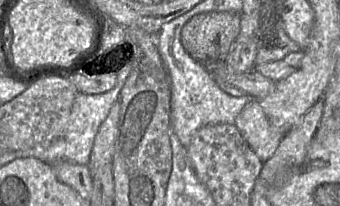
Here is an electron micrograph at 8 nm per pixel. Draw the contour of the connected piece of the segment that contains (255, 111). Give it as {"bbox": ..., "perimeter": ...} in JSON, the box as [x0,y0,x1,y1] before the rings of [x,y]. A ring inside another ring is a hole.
{"bbox":[235,100,284,162],"perimeter":[[[258,100],[242,110],[235,125],[262,162],[273,156],[284,137],[272,126]]]}

